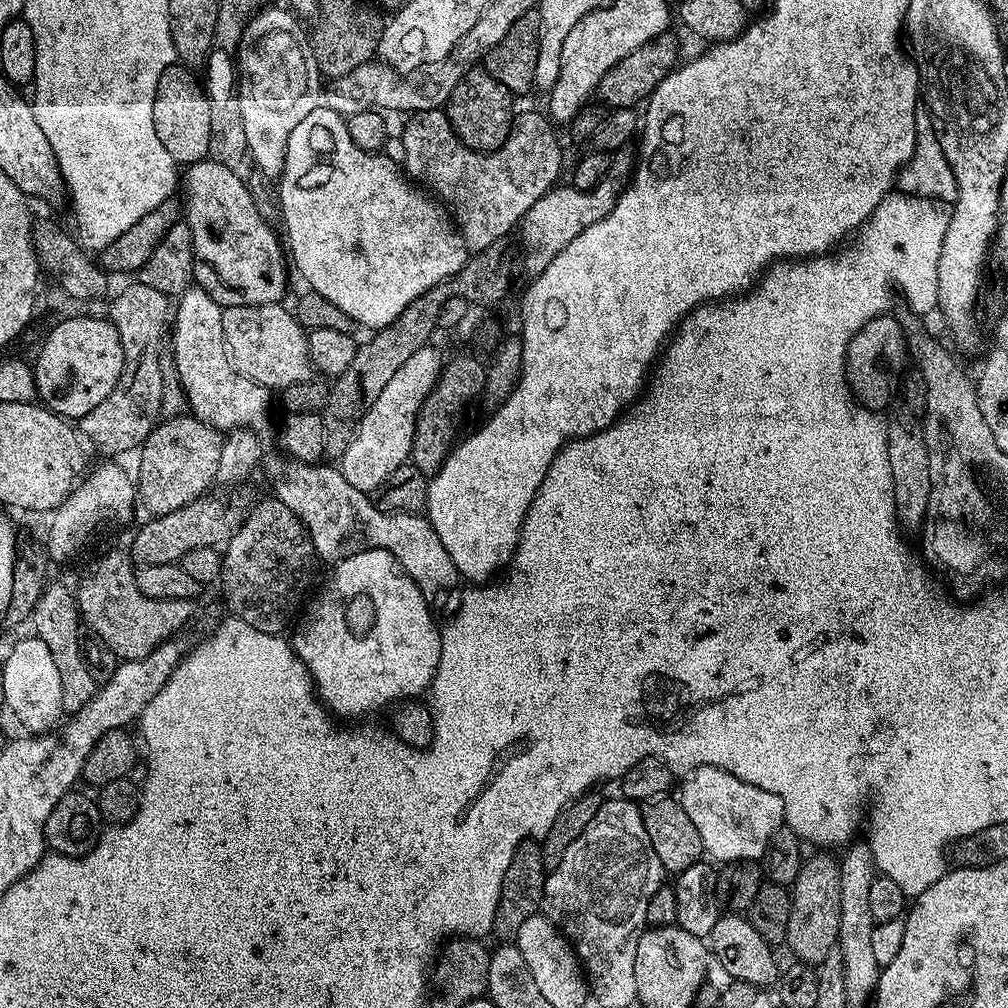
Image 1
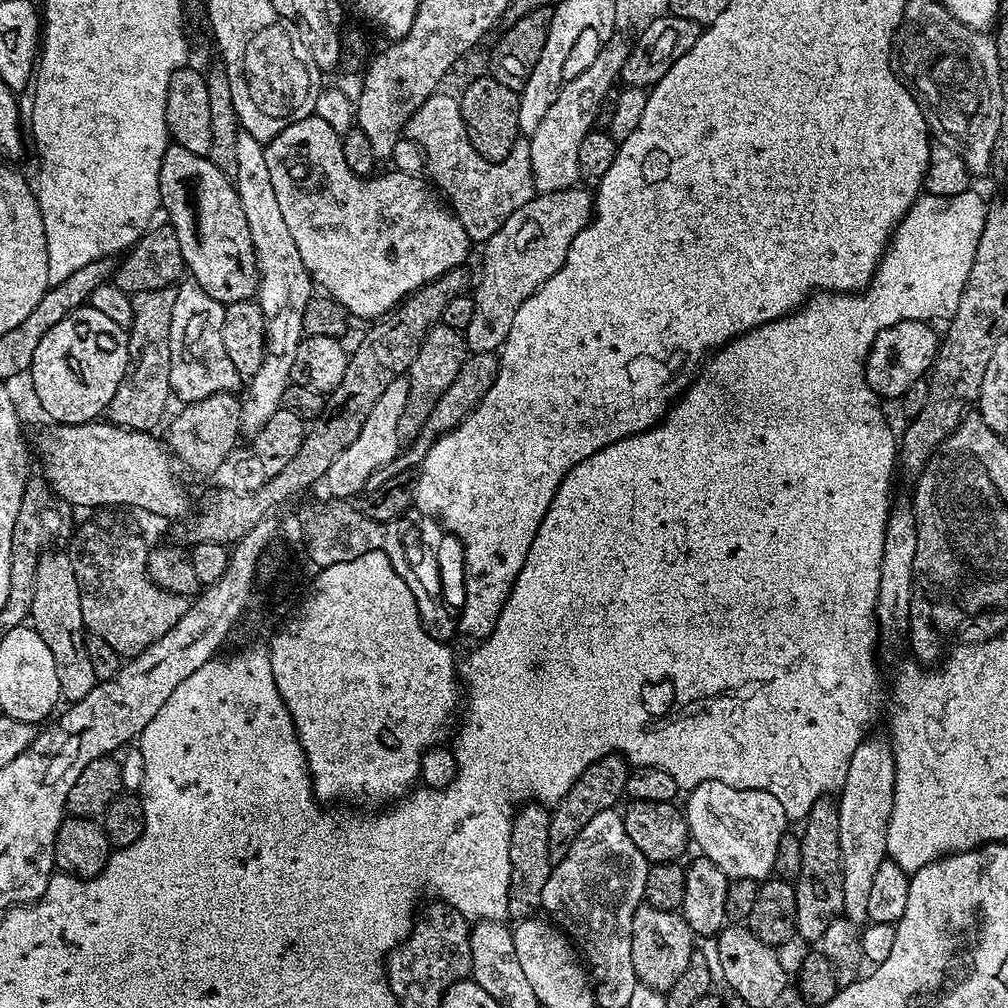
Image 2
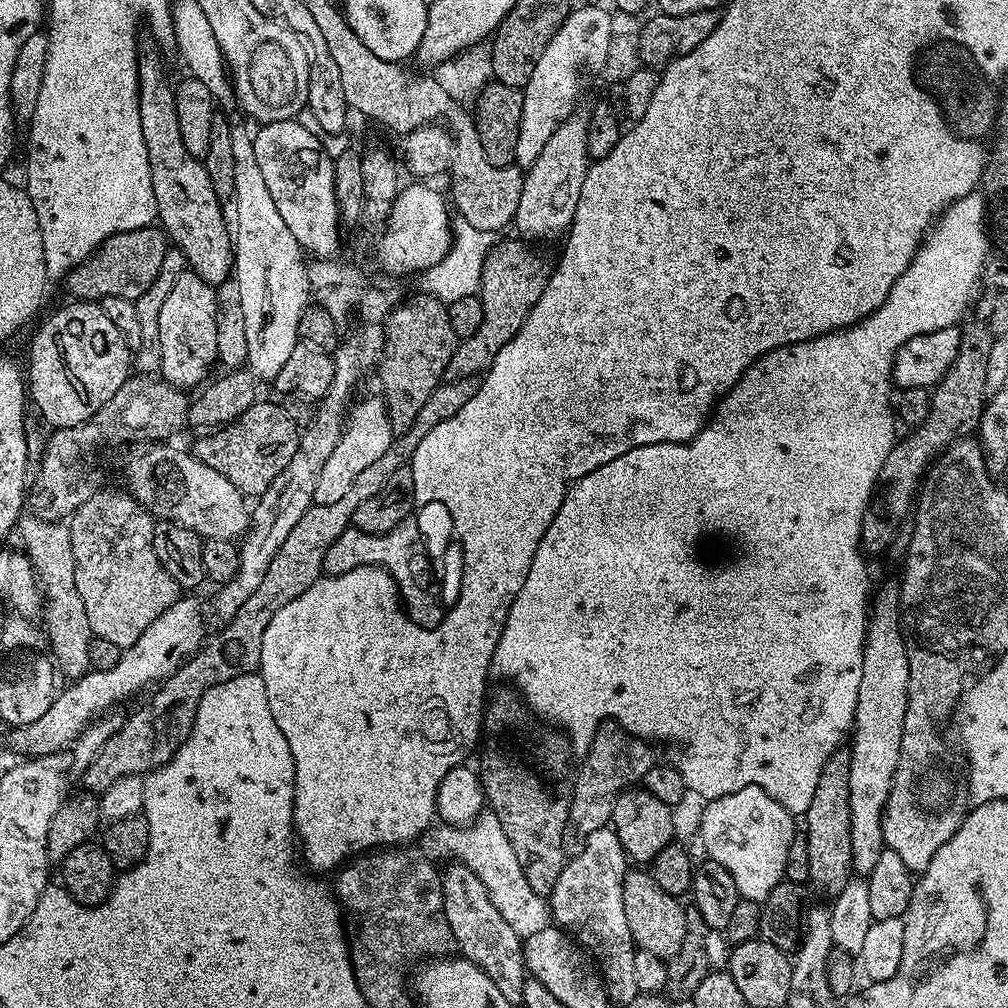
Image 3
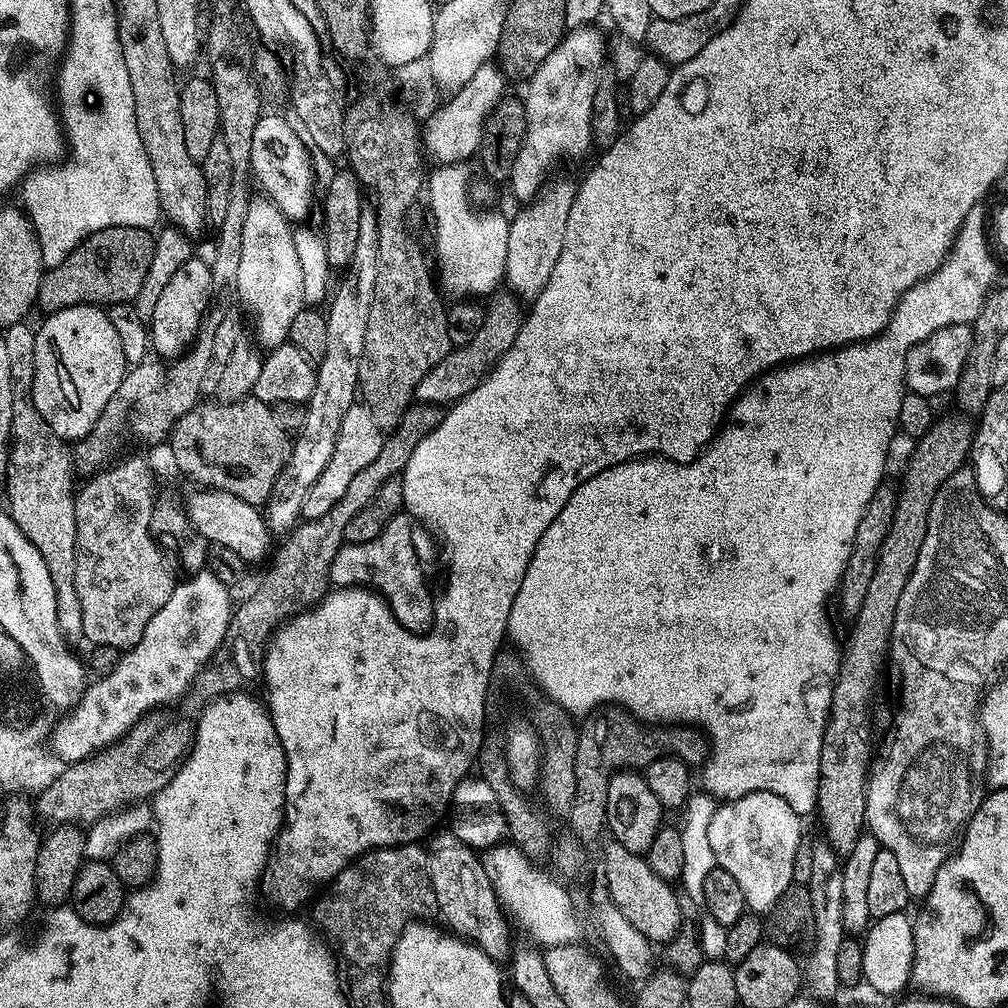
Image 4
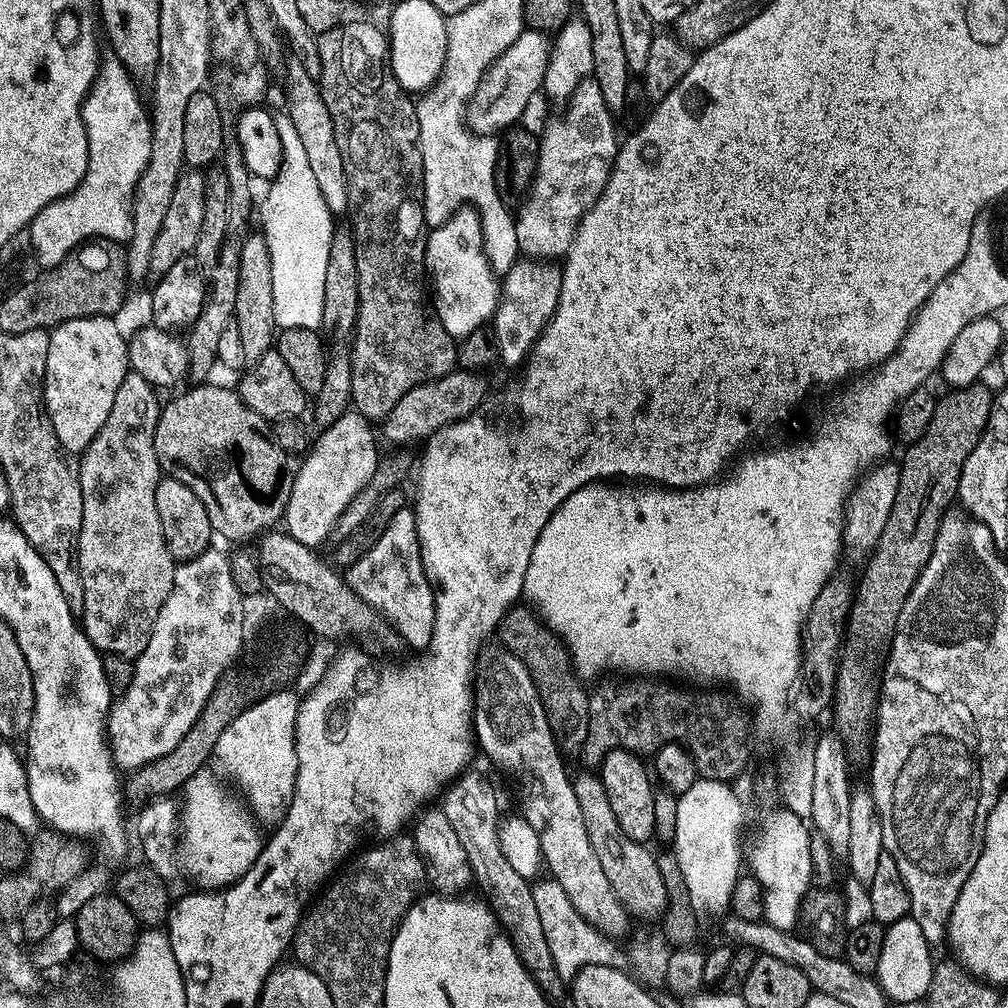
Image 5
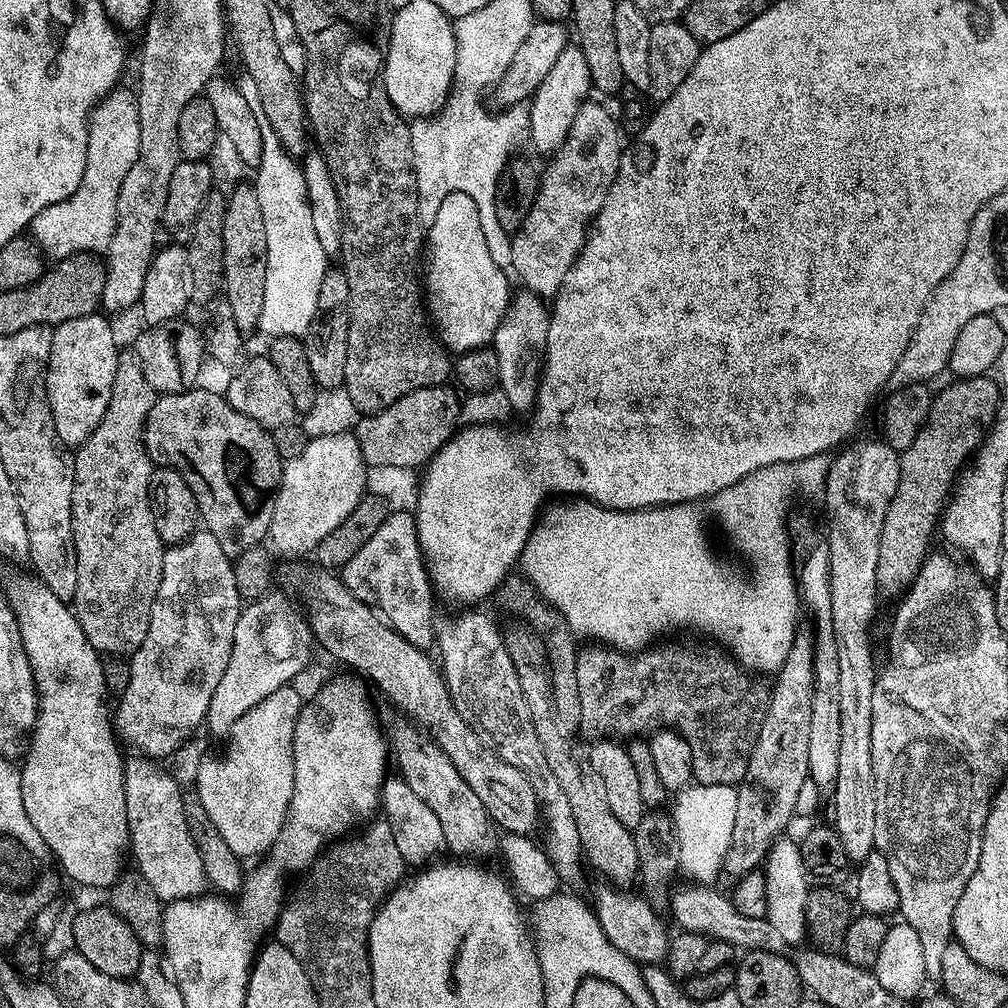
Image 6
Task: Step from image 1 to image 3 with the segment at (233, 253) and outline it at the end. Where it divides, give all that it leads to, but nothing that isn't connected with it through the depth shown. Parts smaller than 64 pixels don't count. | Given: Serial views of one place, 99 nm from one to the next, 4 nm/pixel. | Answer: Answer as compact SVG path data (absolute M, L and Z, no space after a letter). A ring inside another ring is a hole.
M159 51L143 53L143 63L140 64L140 117L142 118L142 138L146 138L146 154L150 158L150 166L152 167L152 185L154 186L154 202L156 203L156 215L159 223L162 225L169 241L175 247L182 250L182 254L188 260L188 268L196 272L206 283L213 286L220 286L224 279L233 275L233 233L230 231L230 224L224 221L224 212L221 200L214 194L214 186L210 186L210 178L206 174L203 163L197 157L190 154L190 150L186 150L186 145L182 142L182 134L178 126L178 110L176 109L176 89L173 81L168 81L168 76L159 68L156 63L159 62L161 53Z

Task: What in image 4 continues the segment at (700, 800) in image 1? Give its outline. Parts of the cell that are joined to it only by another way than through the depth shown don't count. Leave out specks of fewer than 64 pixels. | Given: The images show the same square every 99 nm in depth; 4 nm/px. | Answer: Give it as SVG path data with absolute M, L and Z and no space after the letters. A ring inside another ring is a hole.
M751 792L737 800L721 803L716 809L714 818L710 818L710 850L714 850L714 858L718 867L726 870L738 881L738 886L748 903L747 911L752 914L767 914L782 898L782 894L793 884L794 854L798 854L798 846L802 839L800 833L802 817L778 794L769 792Z

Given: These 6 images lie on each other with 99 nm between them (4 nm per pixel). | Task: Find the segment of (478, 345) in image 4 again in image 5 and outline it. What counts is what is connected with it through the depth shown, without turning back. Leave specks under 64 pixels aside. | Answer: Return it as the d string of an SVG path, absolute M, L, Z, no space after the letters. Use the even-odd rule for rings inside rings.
M453 370L437 380L427 380L425 384L420 384L414 390L410 390L410 394L402 394L402 402L398 402L398 406L394 406L392 413L383 421L382 427L385 434L396 443L393 445L406 446L410 440L427 441L428 437L433 436L440 428L466 419L483 405L489 395L488 380L484 376L486 376L485 373L480 370Z

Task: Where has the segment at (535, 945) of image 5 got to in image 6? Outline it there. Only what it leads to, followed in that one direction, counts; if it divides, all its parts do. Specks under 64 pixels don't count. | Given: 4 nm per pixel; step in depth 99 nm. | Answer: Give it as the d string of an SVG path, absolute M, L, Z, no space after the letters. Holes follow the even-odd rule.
M400 718L397 724L389 726L388 732L386 728L386 739L394 766L395 768L397 766L400 770L399 775L410 786L410 790L414 790L414 794L418 794L418 798L422 798L422 802L426 802L426 806L430 806L430 810L434 810L434 814L438 814L438 822L442 822L444 842L449 849L452 847L454 851L462 855L459 856L462 858L480 858L476 856L490 851L492 847L494 849L497 847L498 836L492 833L494 823L491 817L488 816L481 799L466 784L466 780L455 769L451 760L446 758L446 754L442 754L440 748L415 723Z

